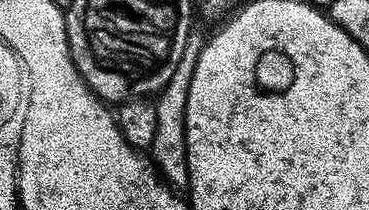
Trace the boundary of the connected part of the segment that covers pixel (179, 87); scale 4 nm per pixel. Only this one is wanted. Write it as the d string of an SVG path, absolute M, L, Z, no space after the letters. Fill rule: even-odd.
M198 26L188 31L185 47L182 52L182 58L178 62L178 67L174 70L173 75L167 84L163 87L155 99L155 140L150 147L150 156L163 176L163 179L177 189L185 189L188 185L188 165L185 160L185 128L184 112L186 96L188 95L189 82L193 76L194 64L200 51L204 47L206 34Z

